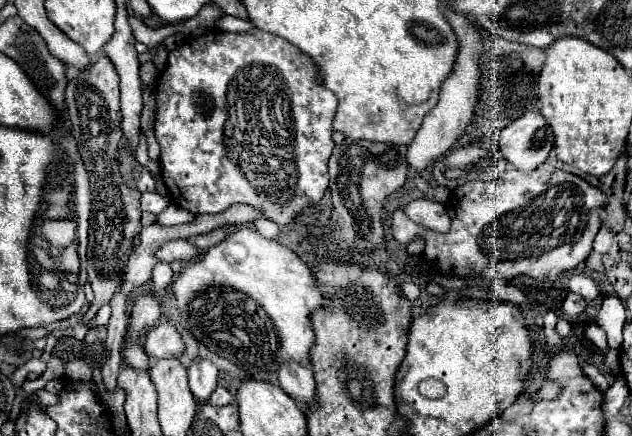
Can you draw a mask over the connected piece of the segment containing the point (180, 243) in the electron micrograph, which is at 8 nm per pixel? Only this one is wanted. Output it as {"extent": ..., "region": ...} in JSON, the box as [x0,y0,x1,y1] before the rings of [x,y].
{"extent":[154,240,198,262],"region":[[[170,240],[170,242],[162,244],[162,246],[154,252],[154,256],[156,256],[158,260],[162,260],[162,262],[174,262],[174,260],[178,260],[178,258],[182,258],[182,260],[192,260],[196,254],[198,254],[196,248],[194,248],[192,244],[188,244],[186,240]]]}

